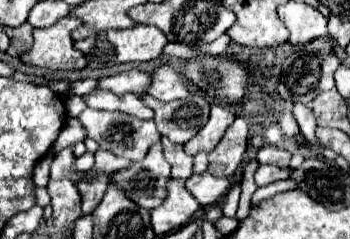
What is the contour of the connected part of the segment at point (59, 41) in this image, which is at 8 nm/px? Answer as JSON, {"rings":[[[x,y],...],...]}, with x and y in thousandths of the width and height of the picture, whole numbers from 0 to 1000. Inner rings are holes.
{"rings":[[[180,67],[140,117],[94,126],[94,192],[71,226],[60,226],[60,251],[71,268],[123,276],[146,293],[243,285],[249,251],[226,209],[209,201],[203,159],[203,134],[231,100],[237,92],[226,75]]]}

